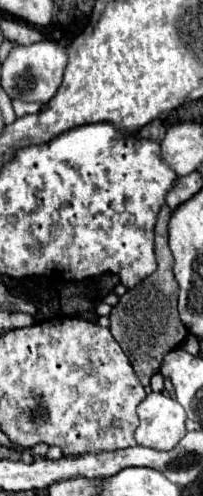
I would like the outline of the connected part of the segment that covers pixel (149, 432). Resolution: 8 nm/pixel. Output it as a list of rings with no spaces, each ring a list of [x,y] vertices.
[[[151,391],[137,407],[139,427],[135,431],[135,441],[141,447],[151,447],[155,451],[171,451],[185,431],[185,411],[167,393]]]

